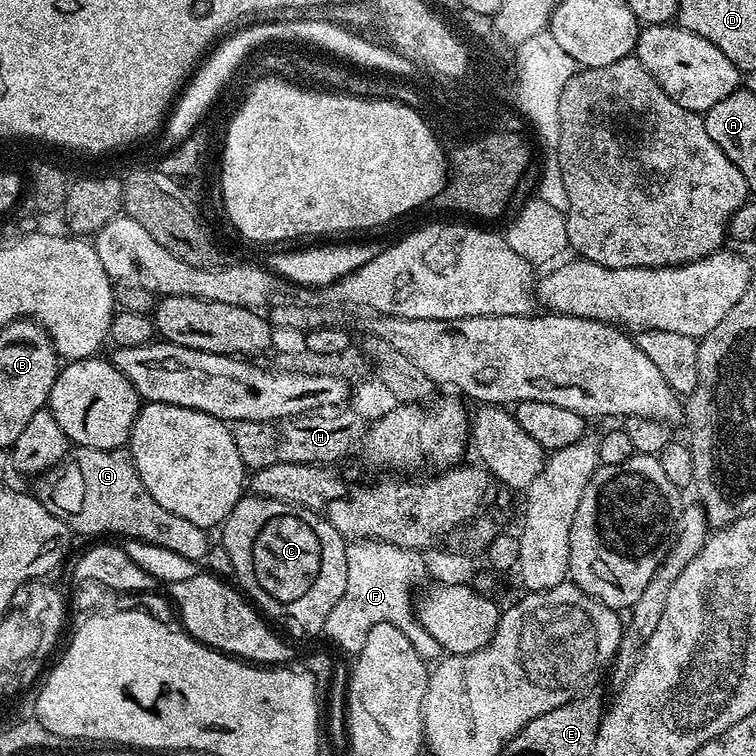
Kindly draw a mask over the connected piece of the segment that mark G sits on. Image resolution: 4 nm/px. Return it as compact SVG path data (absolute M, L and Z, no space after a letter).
M69 447L63 460L43 473L35 484L36 499L75 535L77 532L80 536L104 538L107 532L113 532L116 536L145 540L156 548L165 548L172 556L198 562L205 559L209 550L209 533L205 529L186 522L186 518L178 518L178 514L170 514L170 510L162 510L162 506L150 498L150 490L146 490L127 451Z

